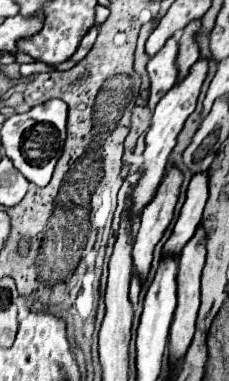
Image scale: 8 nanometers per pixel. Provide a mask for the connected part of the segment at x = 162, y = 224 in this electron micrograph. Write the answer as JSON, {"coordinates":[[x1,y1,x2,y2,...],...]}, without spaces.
{"coordinates":[[168,165,166,175,158,187,158,193,154,193,154,199,150,199,146,209,142,209,142,215,140,215,142,223,136,233,134,251,132,251,134,271,140,275,142,281,150,271,152,251,172,221,180,185,182,185,180,169,176,165]]}

